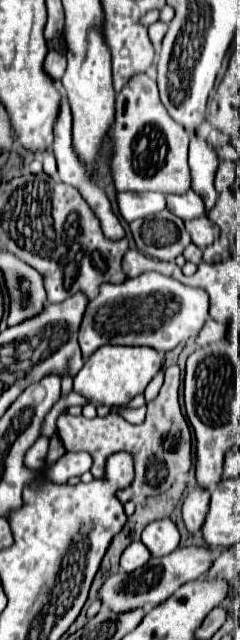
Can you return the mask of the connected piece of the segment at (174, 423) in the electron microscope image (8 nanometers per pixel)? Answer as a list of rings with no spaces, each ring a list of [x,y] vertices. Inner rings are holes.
[[[170,366],[164,376],[164,384],[156,400],[148,402],[146,420],[140,426],[132,426],[118,414],[108,414],[104,418],[84,418],[83,415],[64,414],[58,416],[58,436],[68,452],[88,452],[94,460],[92,476],[102,478],[104,462],[110,454],[126,450],[136,460],[136,478],[134,484],[122,492],[116,492],[116,498],[126,504],[138,496],[158,496],[166,492],[178,476],[178,462],[192,462],[192,430],[180,408],[180,368]]]

